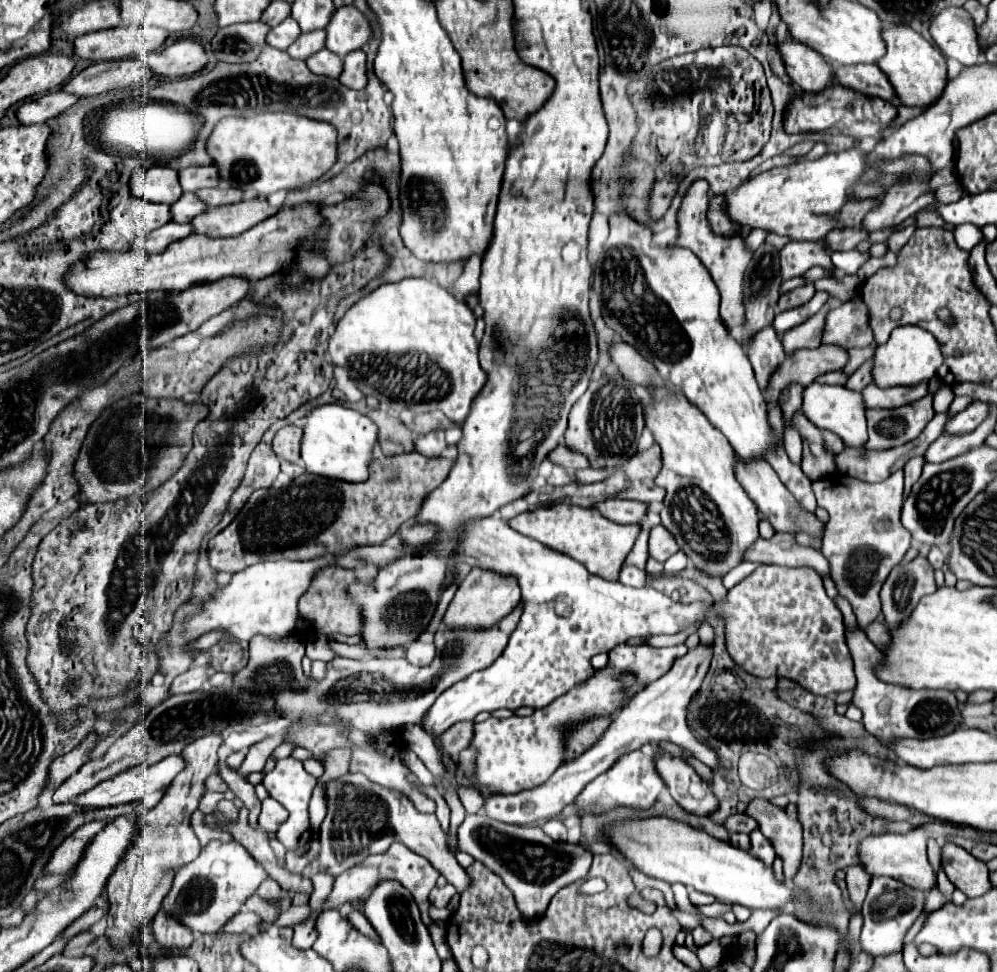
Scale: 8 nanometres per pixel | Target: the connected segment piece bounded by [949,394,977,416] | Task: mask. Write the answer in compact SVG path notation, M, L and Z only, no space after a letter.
M965 394L965 396L957 396L957 398L953 400L951 408L949 408L949 416L953 416L953 414L965 410L965 408L967 408L969 404L973 404L975 400L977 400L977 398L975 398L975 396L969 396L969 394Z

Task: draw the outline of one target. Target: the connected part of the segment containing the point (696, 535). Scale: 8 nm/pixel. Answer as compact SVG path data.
M665 386L649 388L647 394L651 398L651 404L645 410L645 426L661 446L663 456L663 468L655 480L667 488L661 510L661 524L677 538L677 544L689 558L689 566L701 568L711 576L723 576L743 560L745 550L759 538L759 512L735 478L735 452L727 438L683 394L677 394Z

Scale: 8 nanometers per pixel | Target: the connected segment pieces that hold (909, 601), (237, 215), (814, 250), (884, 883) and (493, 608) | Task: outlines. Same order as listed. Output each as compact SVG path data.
M917 556L907 564L895 566L881 588L881 606L887 626L897 626L913 612L925 594L931 594L935 590L937 586L933 566L927 558Z
M253 190L242 191L243 202L209 208L207 212L199 214L191 222L195 232L209 236L239 236L247 232L247 228L253 228L255 224L267 220L267 216L273 216L277 210L288 207L285 200L292 190L277 190L266 197L261 197L266 200L256 198L258 194Z
M789 242L781 250L781 276L783 280L801 276L813 266L823 266L833 270L833 262L829 254L823 250L819 242Z
M873 876L871 886L863 904L863 932L861 932L861 948L873 956L891 956L901 952L905 946L905 934L917 916L923 912L925 892L913 890L907 884L887 878L887 876Z
M471 568L471 572L461 580L455 598L451 600L443 622L449 628L485 628L497 624L507 612L515 608L515 604L521 600L519 584L515 576L499 576L497 572L485 570L485 568Z

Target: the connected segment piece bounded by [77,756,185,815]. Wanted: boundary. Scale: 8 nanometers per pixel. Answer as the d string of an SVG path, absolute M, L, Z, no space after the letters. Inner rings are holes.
M169 756L169 758L163 758L161 762L157 762L153 766L139 764L135 768L129 768L127 772L119 772L119 776L113 776L111 780L105 780L103 784L97 784L83 798L79 798L77 804L83 806L83 808L103 808L103 806L117 806L117 804L127 804L127 802L137 802L139 800L141 803L135 809L135 814L145 815L151 808L155 807L155 804L159 804L159 800L165 796L171 782L175 780L175 776L183 768L185 768L183 756Z

